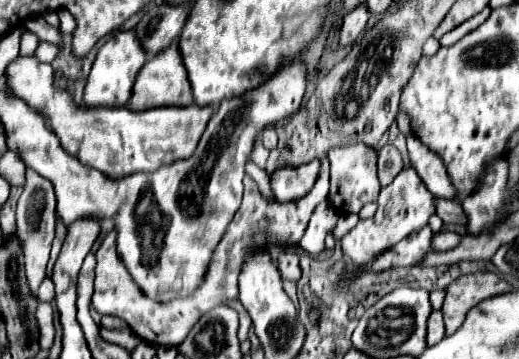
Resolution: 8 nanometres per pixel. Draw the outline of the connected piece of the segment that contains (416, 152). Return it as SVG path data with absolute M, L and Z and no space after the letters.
M411 134L407 136L407 148L409 148L411 166L417 170L429 192L441 198L453 198L455 188L451 188L447 180L447 170L443 168L443 160L439 160L439 156L435 156L435 152L431 152L425 144L419 144L419 140L415 140L415 136Z

